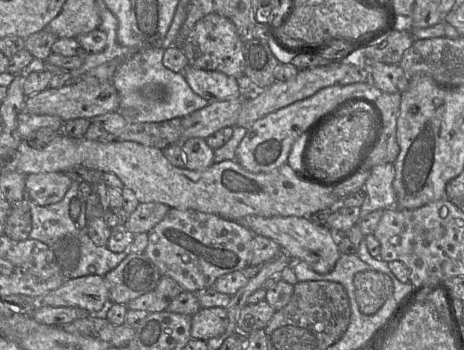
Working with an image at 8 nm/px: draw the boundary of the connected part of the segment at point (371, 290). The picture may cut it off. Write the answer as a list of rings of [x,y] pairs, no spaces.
[[[376,270],[360,271],[353,278],[355,300],[362,314],[375,314],[393,294],[391,279]]]

